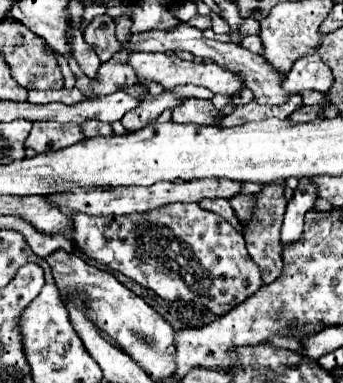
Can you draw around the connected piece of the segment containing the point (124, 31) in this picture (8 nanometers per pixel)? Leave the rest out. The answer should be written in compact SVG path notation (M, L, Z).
M124 16L116 18L116 38L120 38L120 42L128 42L128 38L132 36L130 28L132 28L132 22L128 22L128 18Z

